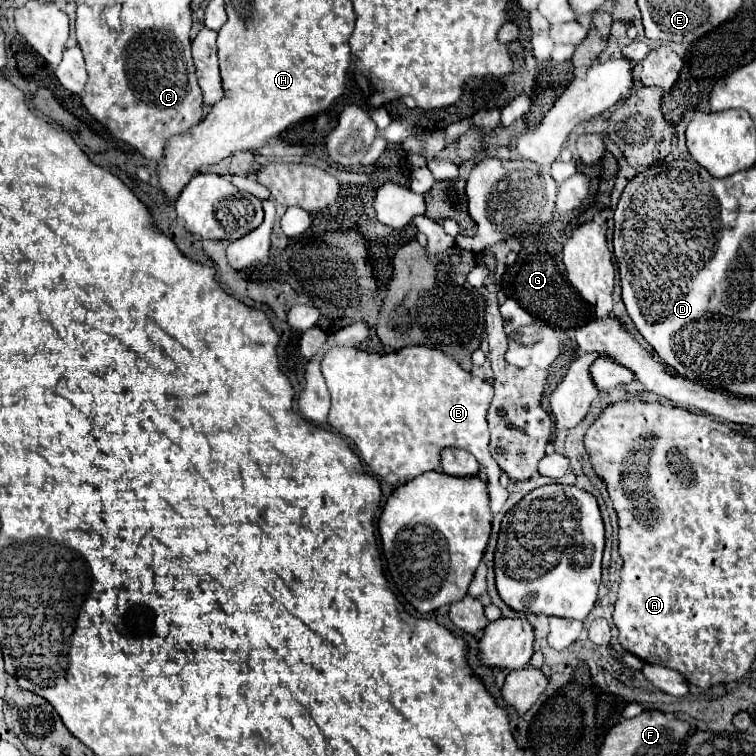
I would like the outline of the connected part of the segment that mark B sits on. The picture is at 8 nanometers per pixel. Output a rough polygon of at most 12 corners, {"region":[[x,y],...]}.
{"region":[[425,345],[333,347],[329,425],[397,483],[443,449],[485,465],[489,381]]}

